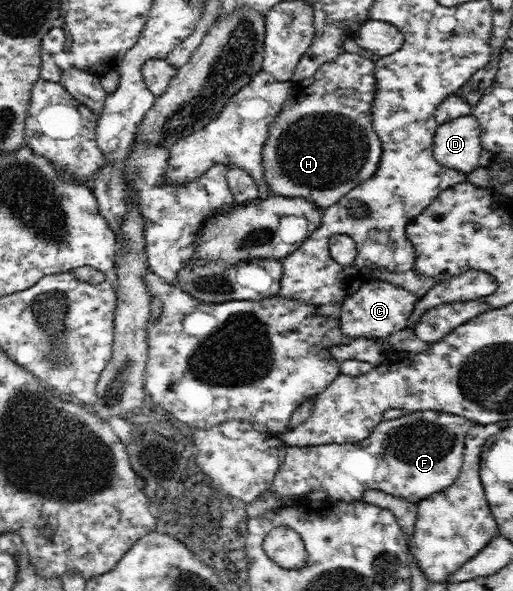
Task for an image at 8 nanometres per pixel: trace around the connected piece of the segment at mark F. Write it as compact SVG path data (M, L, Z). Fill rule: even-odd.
M436 410L408 412L390 421L382 420L370 434L370 437L358 443L344 445L329 444L308 447L287 447L284 463L276 473L270 487L278 497L289 497L295 500L312 490L326 492L335 501L363 501L368 489L385 491L406 501L418 504L438 491L444 491L460 476L465 453L465 437L474 423L460 415L448 414Z

